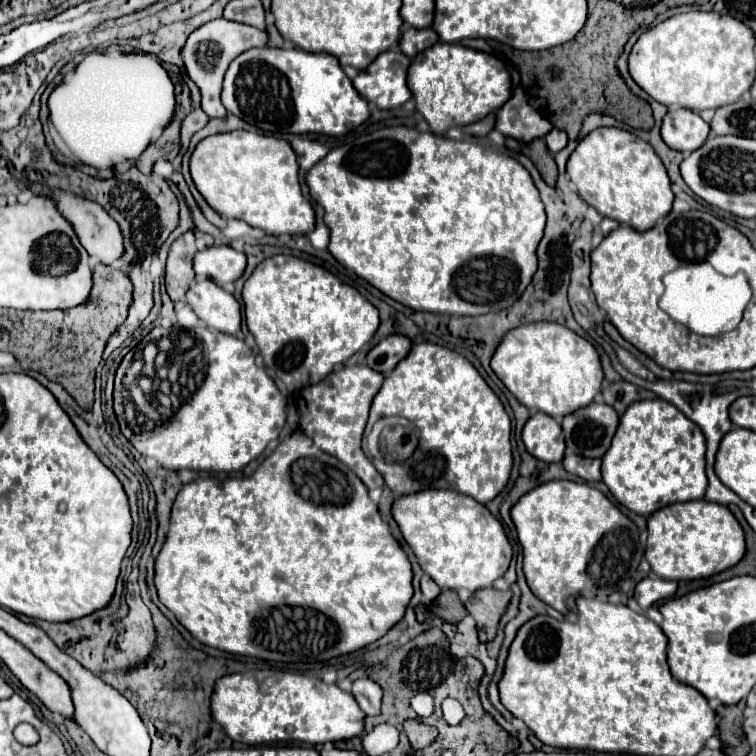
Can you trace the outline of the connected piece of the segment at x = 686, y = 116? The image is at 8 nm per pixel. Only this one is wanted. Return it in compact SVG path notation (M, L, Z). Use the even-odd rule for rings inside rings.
M673 109L667 111L661 125L661 137L663 141L681 153L691 153L699 149L709 135L709 125L689 109Z

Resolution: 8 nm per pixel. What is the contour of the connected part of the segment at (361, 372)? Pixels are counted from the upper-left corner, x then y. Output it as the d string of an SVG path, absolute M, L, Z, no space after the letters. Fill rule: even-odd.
M353 365L353 367L339 367L317 385L305 387L299 394L294 394L301 409L301 425L305 427L305 431L311 431L309 433L311 441L325 453L331 453L333 457L343 461L355 475L359 475L359 479L365 483L367 489L385 485L381 473L371 465L371 461L365 457L361 449L361 435L365 431L369 407L375 393L381 389L381 383L383 383L381 373L369 369L367 365Z

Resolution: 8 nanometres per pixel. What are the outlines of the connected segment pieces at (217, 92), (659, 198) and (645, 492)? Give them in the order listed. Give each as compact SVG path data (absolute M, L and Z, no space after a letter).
M213 19L207 21L205 25L201 25L199 29L195 29L183 49L181 49L181 59L187 71L187 77L199 87L201 91L201 109L209 115L209 117L225 117L225 107L221 103L221 85L223 85L223 77L225 71L229 67L229 63L241 55L243 51L251 49L251 47L265 47L267 43L267 33L259 31L251 25L243 25L243 23L235 23L235 21L227 21L227 19Z
M601 127L585 135L569 155L567 173L581 199L603 217L625 223L637 231L651 229L671 211L671 181L661 159L649 143L637 135L615 127Z
M663 399L631 403L601 461L601 479L613 497L645 517L677 501L701 499L707 489L705 437L691 419Z

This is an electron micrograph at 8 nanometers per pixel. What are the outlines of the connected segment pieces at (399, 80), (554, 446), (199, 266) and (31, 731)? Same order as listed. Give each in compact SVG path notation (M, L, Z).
M383 51L367 69L359 71L353 79L353 87L379 109L401 107L411 99L405 81L409 63L411 59L399 51Z
M535 413L533 417L529 417L529 421L523 427L521 439L527 451L539 461L559 463L563 459L565 439L561 425L557 423L557 419L545 413Z
M207 247L195 255L193 269L197 279L211 279L217 285L235 283L245 269L245 253L231 247Z
M22 723L14 730L15 739L26 746L34 745L39 741L38 732L30 725Z

